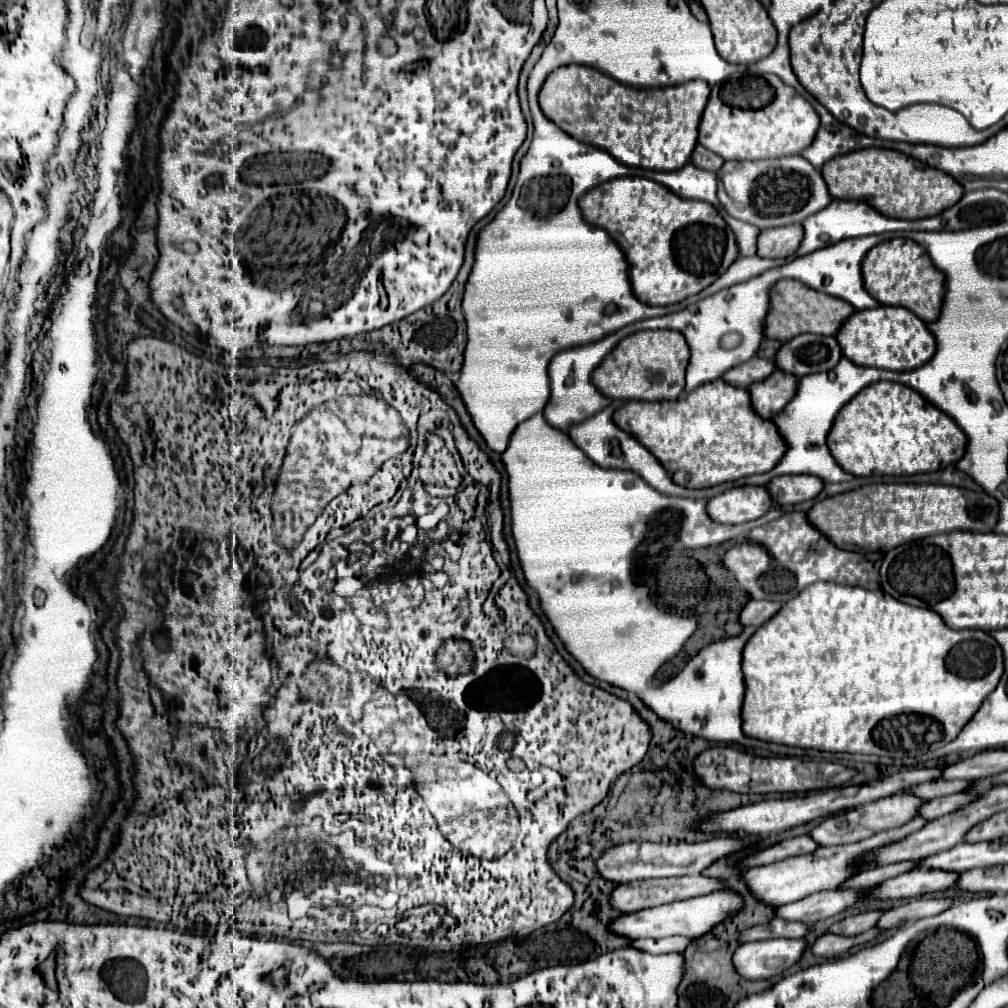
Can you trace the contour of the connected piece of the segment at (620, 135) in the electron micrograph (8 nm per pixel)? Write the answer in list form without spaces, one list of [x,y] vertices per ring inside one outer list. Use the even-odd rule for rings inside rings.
[[[581,64],[557,68],[539,92],[545,116],[569,136],[609,152],[625,166],[647,170],[679,170],[691,160],[707,100],[709,86],[703,80],[671,88],[631,88]]]

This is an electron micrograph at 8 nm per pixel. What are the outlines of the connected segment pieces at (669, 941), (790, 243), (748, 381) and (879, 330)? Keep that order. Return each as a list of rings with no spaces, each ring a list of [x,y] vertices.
[[[667,936],[667,938],[643,938],[633,944],[639,950],[651,954],[669,954],[669,952],[685,952],[693,940],[687,936]]]
[[[791,224],[789,228],[769,228],[769,232],[761,232],[759,242],[757,242],[757,256],[761,258],[789,258],[797,252],[803,240],[803,226],[801,224]]]
[[[753,358],[745,364],[739,364],[731,368],[723,380],[729,380],[729,384],[737,384],[739,388],[749,388],[755,382],[761,382],[769,378],[777,370],[775,360],[763,360],[763,358]]]
[[[879,306],[873,310],[855,312],[837,334],[843,356],[859,366],[873,366],[883,370],[915,370],[933,358],[937,344],[927,326],[907,308],[901,306]]]

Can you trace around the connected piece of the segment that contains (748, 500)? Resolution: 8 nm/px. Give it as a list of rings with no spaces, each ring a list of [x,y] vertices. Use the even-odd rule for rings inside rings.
[[[737,486],[709,500],[707,512],[721,524],[743,524],[767,514],[773,500],[765,486]]]

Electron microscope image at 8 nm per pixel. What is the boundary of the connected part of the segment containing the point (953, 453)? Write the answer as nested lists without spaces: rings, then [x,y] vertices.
[[[875,382],[837,414],[827,446],[841,468],[855,476],[911,476],[959,462],[967,448],[967,436],[951,416],[927,404],[909,386]]]

